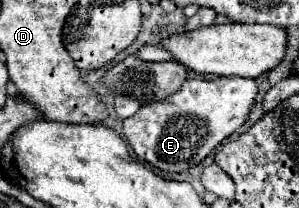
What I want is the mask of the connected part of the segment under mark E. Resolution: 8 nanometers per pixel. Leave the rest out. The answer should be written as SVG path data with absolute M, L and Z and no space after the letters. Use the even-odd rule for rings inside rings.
M246 77L186 79L166 101L154 101L124 119L124 135L134 153L152 167L168 173L182 173L198 165L228 135L232 135L252 113L258 85Z

